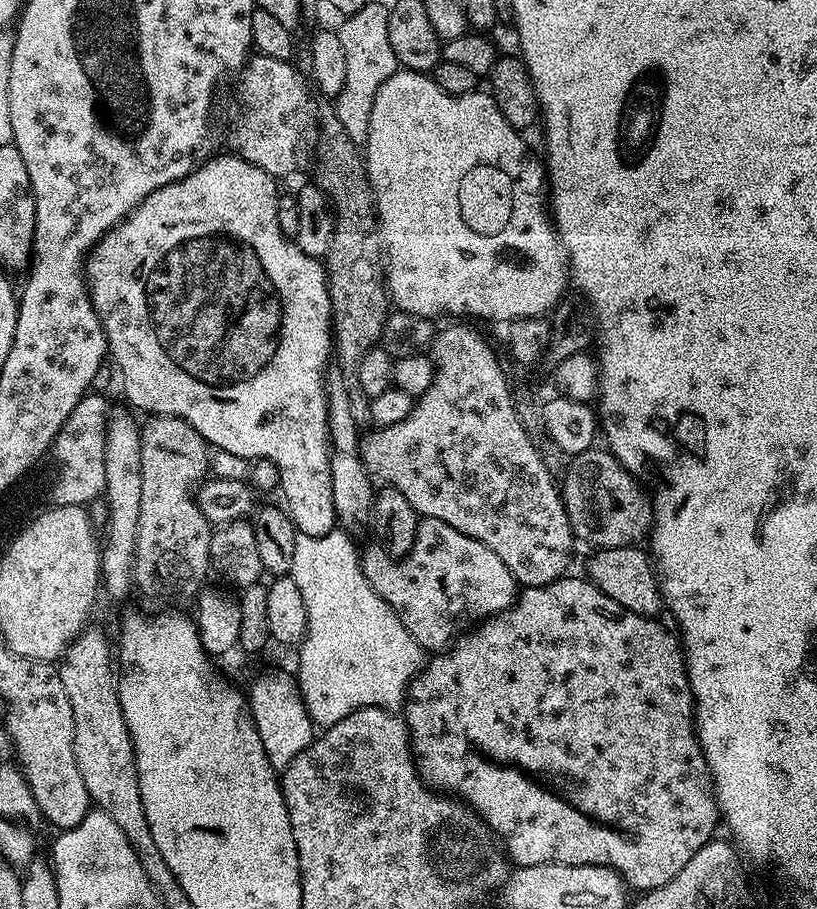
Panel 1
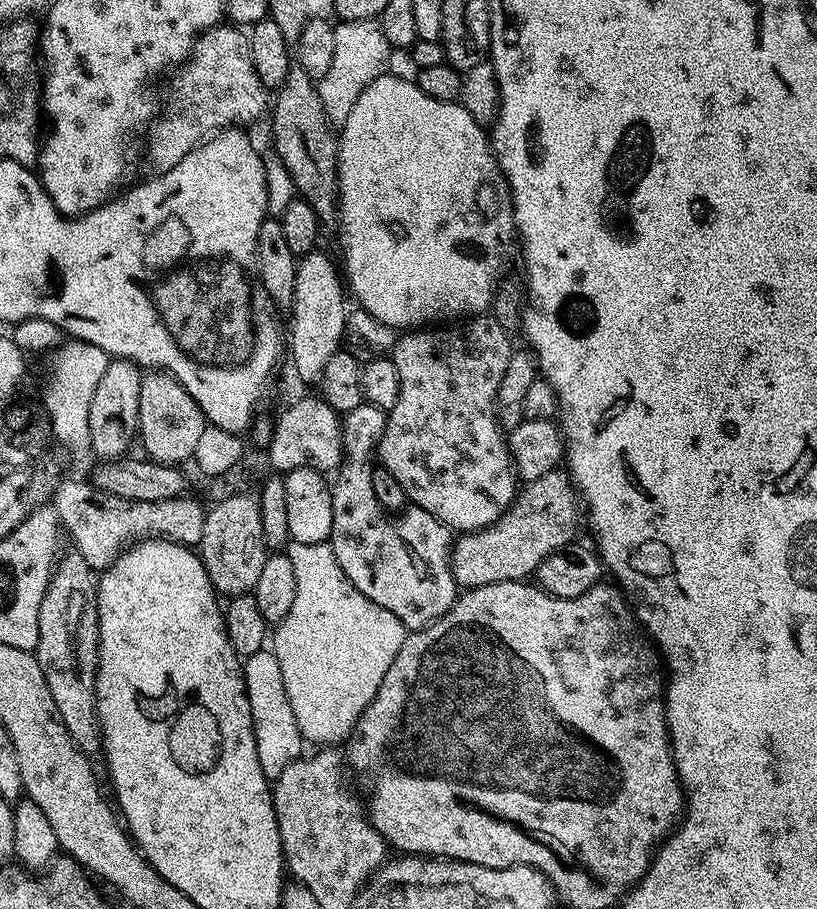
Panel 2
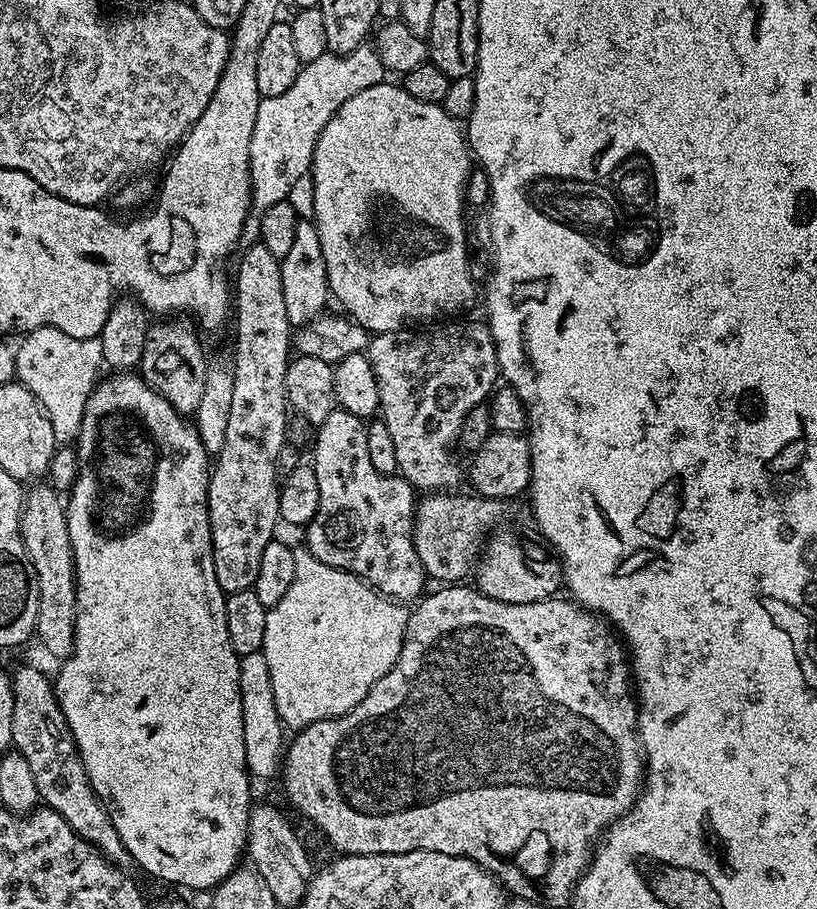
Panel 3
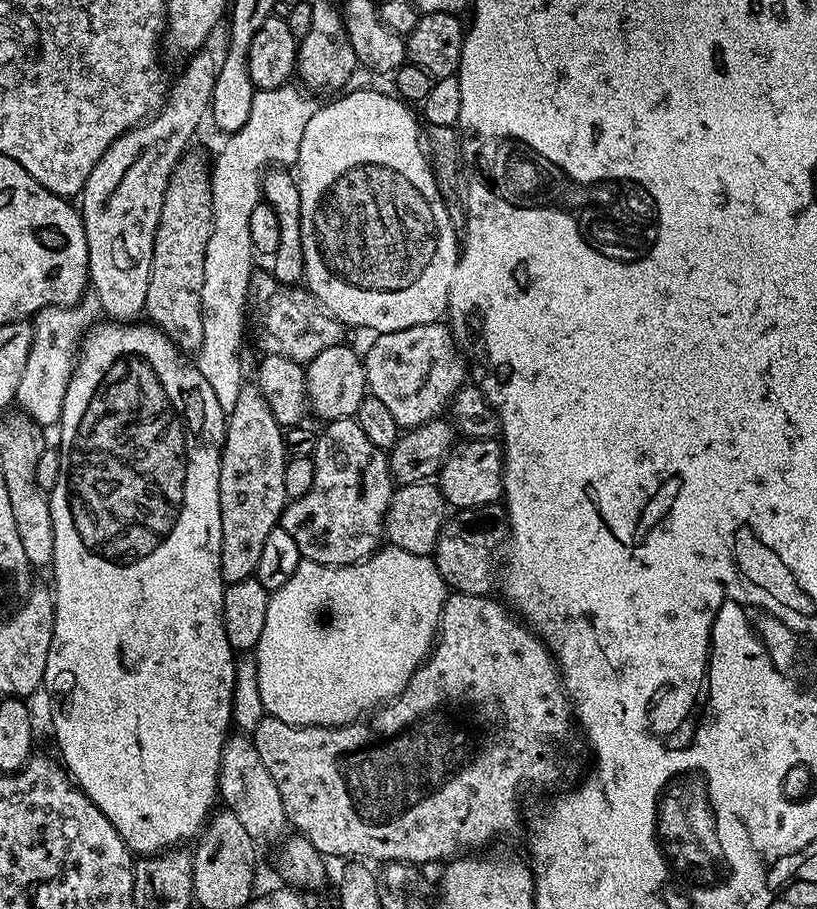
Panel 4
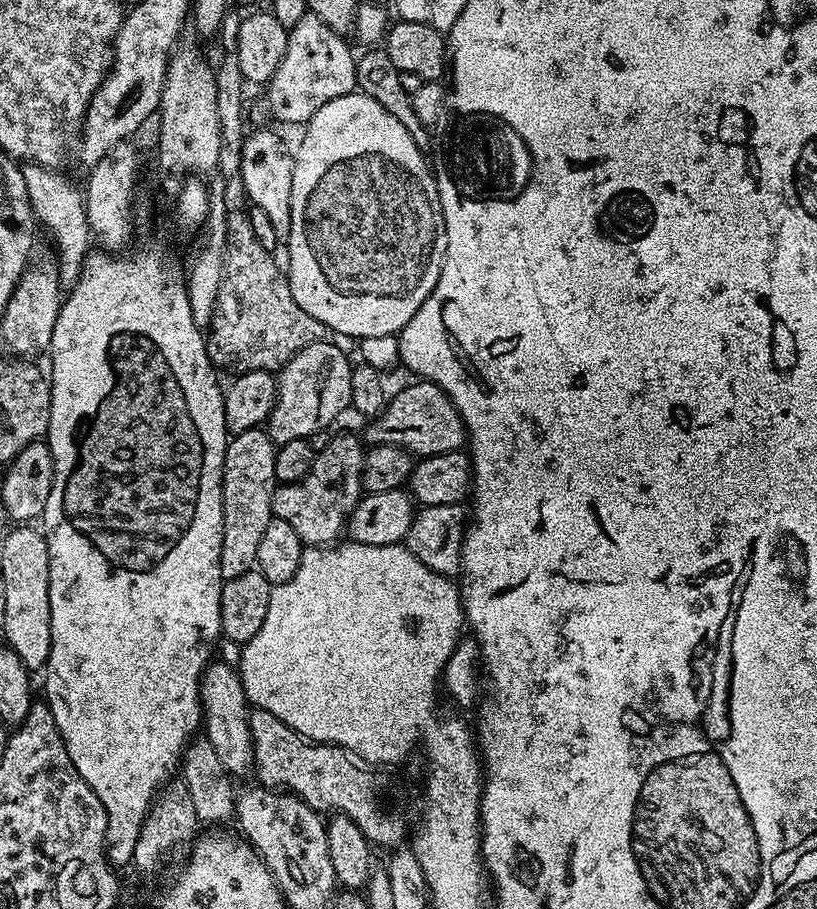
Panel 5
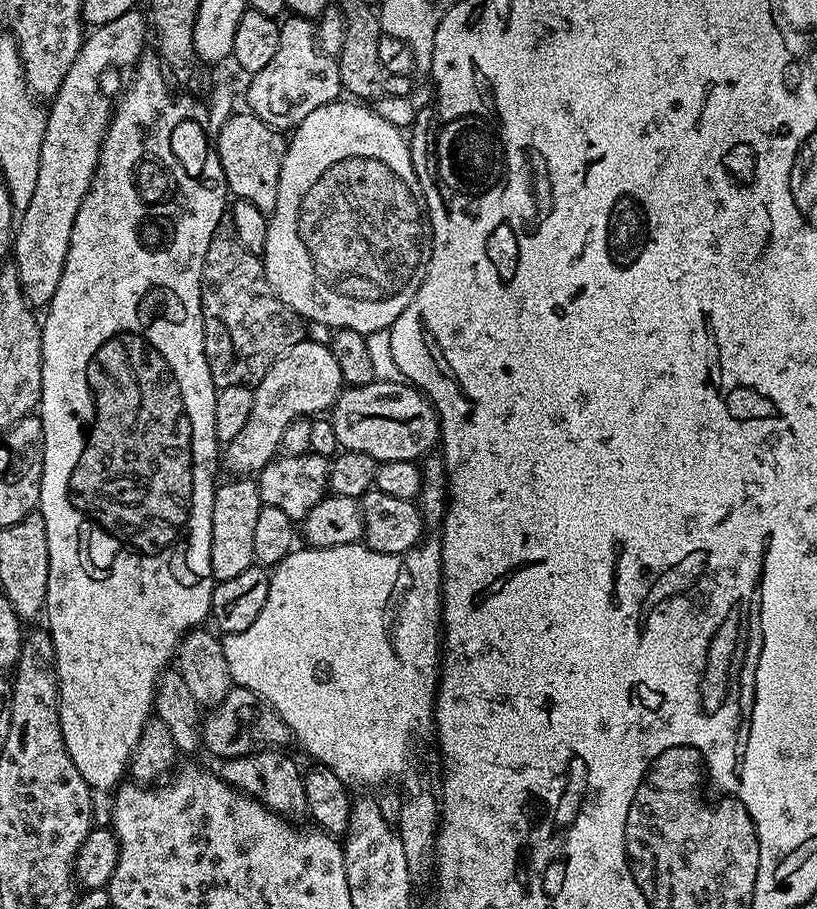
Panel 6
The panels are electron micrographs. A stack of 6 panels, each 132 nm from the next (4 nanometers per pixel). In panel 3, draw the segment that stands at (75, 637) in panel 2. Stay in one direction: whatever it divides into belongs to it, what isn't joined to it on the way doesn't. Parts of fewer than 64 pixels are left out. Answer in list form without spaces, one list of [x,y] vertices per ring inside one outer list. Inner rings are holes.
[[[36,482],[27,489],[20,515],[20,533],[26,554],[38,578],[38,618],[35,635],[52,656],[63,658],[72,653],[76,629],[76,567],[70,546],[68,509],[61,493],[48,482]]]

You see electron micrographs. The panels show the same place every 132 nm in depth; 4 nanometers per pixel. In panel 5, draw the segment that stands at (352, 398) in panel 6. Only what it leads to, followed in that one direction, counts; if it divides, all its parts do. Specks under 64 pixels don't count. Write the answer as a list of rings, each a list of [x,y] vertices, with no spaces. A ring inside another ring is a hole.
[[[412,382],[409,388],[393,395],[384,405],[379,416],[367,421],[368,429],[362,432],[369,445],[389,444],[404,448],[413,457],[437,456],[447,452],[459,452],[465,447],[466,433],[460,412],[437,384]]]

